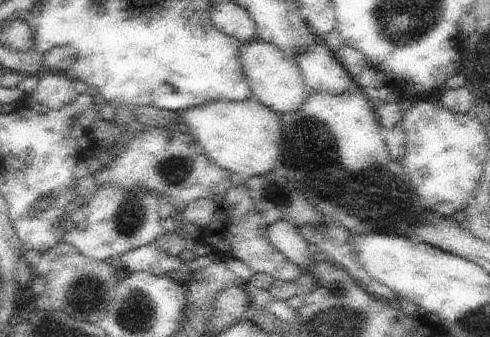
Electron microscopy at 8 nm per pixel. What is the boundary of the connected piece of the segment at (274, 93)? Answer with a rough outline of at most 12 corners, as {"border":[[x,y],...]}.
{"border":[[259,38],[239,62],[253,98],[275,114],[307,102],[299,64]]}

